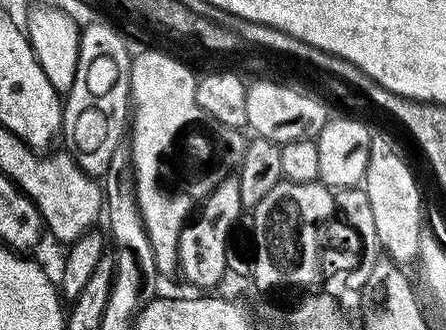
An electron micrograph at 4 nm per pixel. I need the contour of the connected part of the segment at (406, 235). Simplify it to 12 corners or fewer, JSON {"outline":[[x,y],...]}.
{"outline":[[373,133],[362,183],[380,248],[415,263],[426,222],[420,186]]}

